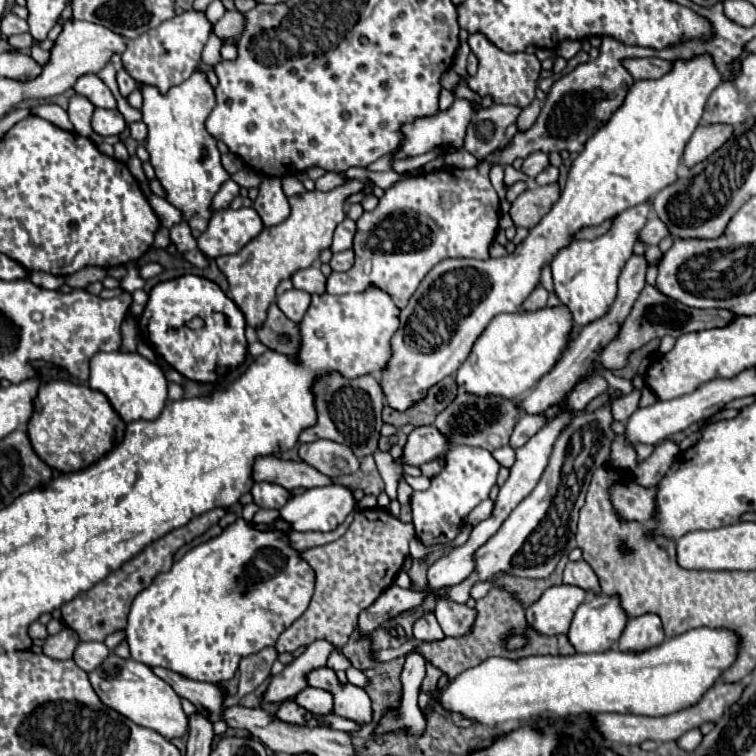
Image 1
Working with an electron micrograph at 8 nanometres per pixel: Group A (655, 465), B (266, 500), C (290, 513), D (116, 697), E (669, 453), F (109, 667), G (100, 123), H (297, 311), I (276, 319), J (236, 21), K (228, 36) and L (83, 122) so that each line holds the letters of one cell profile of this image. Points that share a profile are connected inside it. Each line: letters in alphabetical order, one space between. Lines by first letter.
A E
B
C
D F
G
H
I
J K
L

